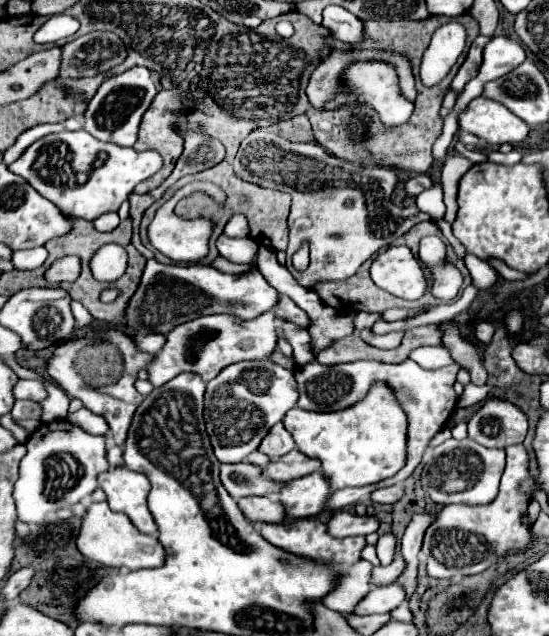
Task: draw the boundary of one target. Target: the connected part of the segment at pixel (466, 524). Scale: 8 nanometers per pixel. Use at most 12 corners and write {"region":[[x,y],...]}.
{"region":[[505,448],[499,494],[449,504],[425,532],[431,578],[479,574],[525,550],[533,482]]}

